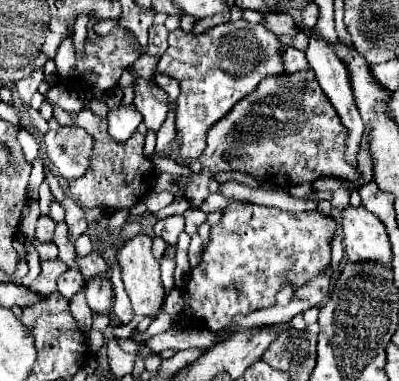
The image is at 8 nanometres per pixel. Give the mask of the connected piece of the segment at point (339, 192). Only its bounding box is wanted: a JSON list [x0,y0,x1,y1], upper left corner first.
[330,187,350,211]

